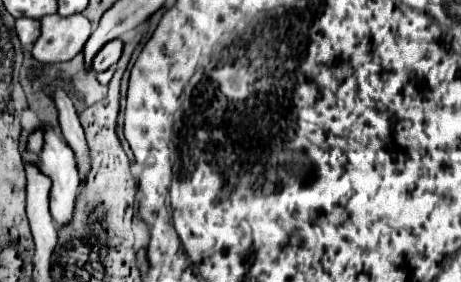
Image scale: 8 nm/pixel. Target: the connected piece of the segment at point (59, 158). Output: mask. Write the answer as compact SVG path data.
M42 125L44 131L46 131L46 137L44 137L44 149L40 155L26 155L24 153L24 143L26 143L26 131L22 133L22 143L20 143L20 151L22 151L22 157L24 159L30 159L30 161L36 161L38 167L42 167L42 171L52 179L52 191L50 191L50 213L52 213L52 219L58 227L68 227L72 223L72 217L74 217L74 207L76 207L76 197L78 197L78 185L80 185L80 177L78 177L78 169L76 169L76 161L74 161L74 153L72 149L66 145L66 141L58 139L52 131L50 125Z

